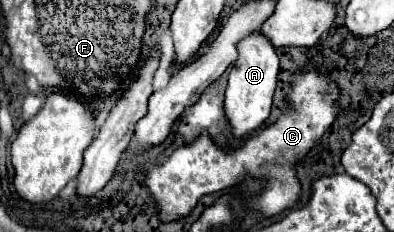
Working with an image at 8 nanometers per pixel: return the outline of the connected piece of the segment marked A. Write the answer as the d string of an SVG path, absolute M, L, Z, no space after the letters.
M253 31L245 39L241 39L237 43L237 51L239 51L239 57L227 77L229 83L227 83L227 93L225 93L225 113L233 127L233 135L243 137L259 129L263 121L269 117L271 99L277 87L279 57L271 41L267 41L267 37L259 31Z

